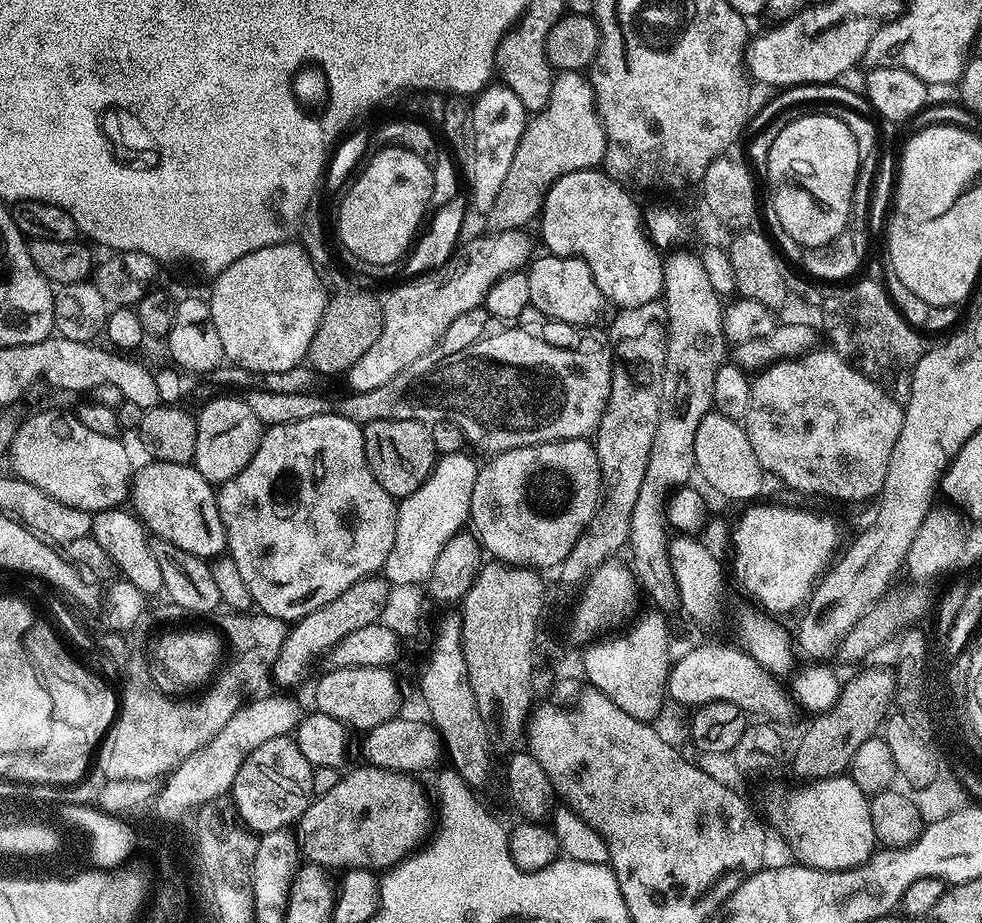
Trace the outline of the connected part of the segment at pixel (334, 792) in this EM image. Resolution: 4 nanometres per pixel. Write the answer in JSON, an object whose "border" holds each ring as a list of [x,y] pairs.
{"border":[[[363,767],[345,771],[338,786],[316,796],[304,811],[302,846],[307,859],[321,869],[394,868],[424,844],[432,828],[432,804],[415,775]]]}

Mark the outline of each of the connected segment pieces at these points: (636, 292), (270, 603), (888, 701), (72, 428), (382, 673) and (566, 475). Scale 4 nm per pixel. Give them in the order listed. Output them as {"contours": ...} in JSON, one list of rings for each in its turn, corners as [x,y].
{"contours":[[[[583,168],[558,178],[558,182],[550,186],[538,217],[540,236],[548,247],[545,249],[554,256],[578,256],[584,260],[586,266],[590,266],[590,274],[594,274],[594,282],[598,282],[598,290],[620,308],[640,308],[651,300],[659,301],[664,290],[664,260],[649,239],[642,212],[640,216],[640,208],[632,196],[635,195],[607,172]]],[[[327,412],[314,418],[305,418],[302,422],[286,422],[265,427],[264,436],[260,440],[258,450],[254,450],[254,458],[234,478],[219,485],[216,501],[222,518],[224,533],[228,535],[227,555],[234,558],[242,578],[246,581],[246,590],[250,590],[252,603],[265,616],[273,616],[279,620],[297,622],[311,612],[317,611],[330,602],[334,602],[350,586],[379,573],[386,562],[386,554],[390,554],[390,546],[394,546],[396,533],[397,501],[382,486],[378,486],[378,478],[368,465],[364,449],[364,429],[361,425],[350,422],[350,418],[342,418],[335,412]]],[[[867,672],[856,683],[844,684],[832,708],[819,713],[813,719],[816,721],[801,734],[792,756],[793,770],[808,782],[847,773],[858,748],[881,731],[896,695],[892,681],[884,672]]],[[[71,411],[36,412],[22,420],[6,460],[12,463],[11,475],[22,482],[38,486],[42,494],[50,494],[50,498],[58,498],[66,506],[95,514],[119,508],[129,499],[134,463],[122,441],[82,426]]],[[[350,666],[332,668],[316,684],[315,707],[321,712],[338,718],[351,729],[377,728],[382,722],[397,719],[400,712],[400,684],[391,667]]],[[[591,439],[582,440],[551,440],[549,444],[531,444],[525,448],[511,448],[505,452],[495,453],[488,465],[481,467],[476,473],[474,482],[474,494],[472,495],[472,510],[470,513],[470,524],[476,536],[480,539],[480,546],[493,561],[501,564],[514,564],[522,568],[533,570],[545,570],[544,568],[555,569],[574,550],[580,535],[586,530],[588,523],[594,518],[596,509],[600,506],[602,485],[600,483],[600,463],[596,453],[596,445]]]]}

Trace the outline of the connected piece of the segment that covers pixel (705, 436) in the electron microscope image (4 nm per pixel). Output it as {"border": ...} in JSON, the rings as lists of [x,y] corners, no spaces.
{"border":[[[718,411],[708,412],[699,422],[694,436],[694,456],[697,475],[701,475],[716,493],[728,500],[744,504],[757,499],[764,488],[766,473],[750,447],[743,425]]]}

